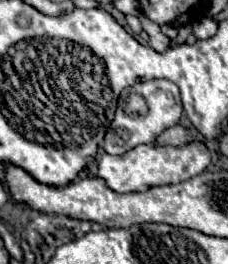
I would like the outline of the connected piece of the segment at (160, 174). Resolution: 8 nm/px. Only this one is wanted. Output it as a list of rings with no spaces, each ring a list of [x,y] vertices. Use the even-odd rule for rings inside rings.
[[[191,142],[183,148],[175,148],[175,146],[151,146],[151,144],[141,144],[121,156],[111,156],[111,154],[103,154],[99,160],[99,170],[97,170],[97,178],[105,180],[105,184],[119,192],[143,192],[149,190],[151,186],[163,186],[163,184],[177,184],[177,182],[185,182],[189,178],[195,178],[197,174],[201,174],[207,164],[211,162],[209,158],[209,150],[197,142]]]

